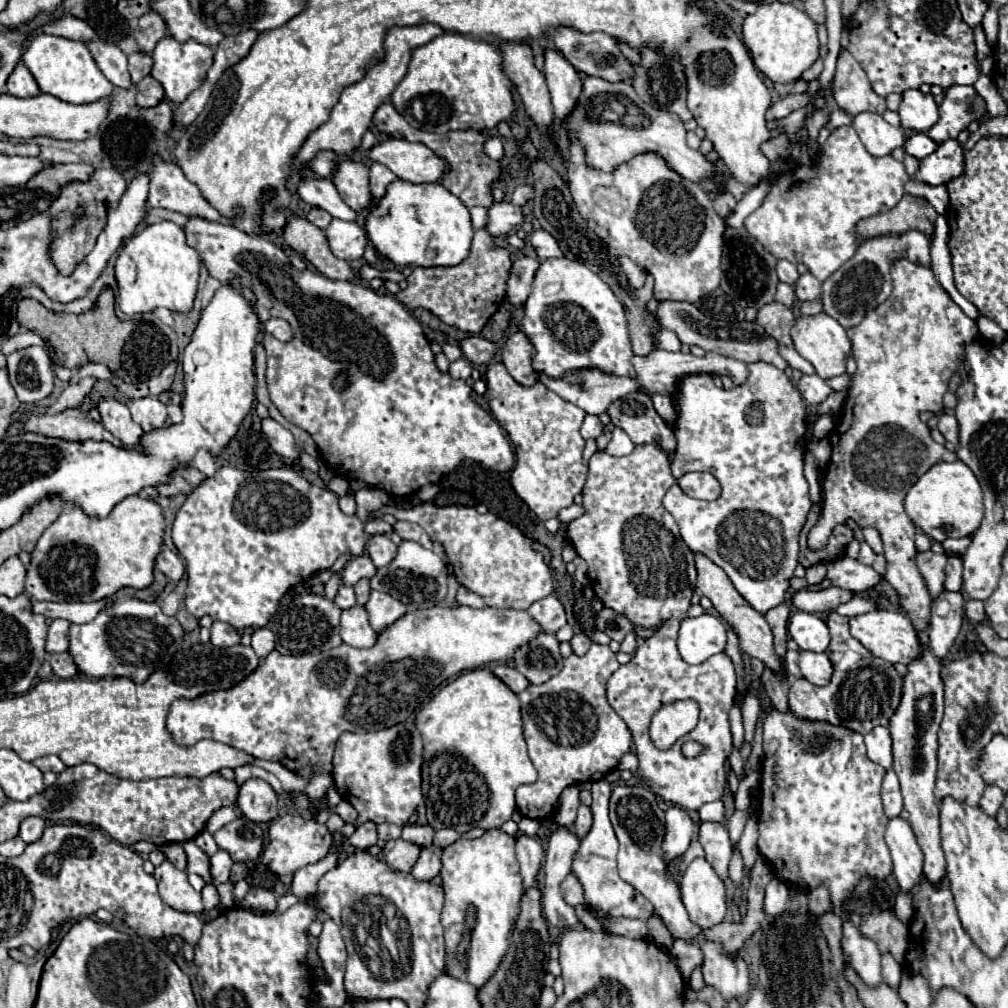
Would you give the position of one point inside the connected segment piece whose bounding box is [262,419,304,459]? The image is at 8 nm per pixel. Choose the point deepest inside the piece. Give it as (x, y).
(281, 440)

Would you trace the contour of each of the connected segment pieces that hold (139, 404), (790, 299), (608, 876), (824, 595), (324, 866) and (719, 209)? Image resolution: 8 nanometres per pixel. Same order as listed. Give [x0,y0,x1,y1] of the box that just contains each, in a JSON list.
[[128,397,166,433],[776,283,794,307],[572,781,654,919],[792,587,854,613],[291,851,338,897],[714,191,736,219]]

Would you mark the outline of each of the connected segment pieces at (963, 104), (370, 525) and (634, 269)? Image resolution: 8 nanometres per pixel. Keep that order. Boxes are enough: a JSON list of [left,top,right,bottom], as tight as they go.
[[924,85,986,143],[364,519,392,535],[620,257,646,289]]

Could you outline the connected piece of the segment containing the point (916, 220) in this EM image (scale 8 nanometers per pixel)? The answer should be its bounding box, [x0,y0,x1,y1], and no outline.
[856,195,938,241]

